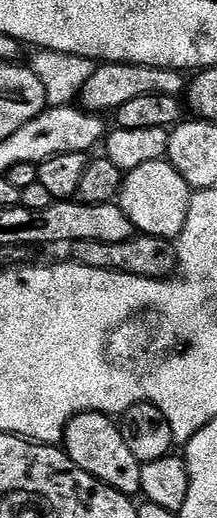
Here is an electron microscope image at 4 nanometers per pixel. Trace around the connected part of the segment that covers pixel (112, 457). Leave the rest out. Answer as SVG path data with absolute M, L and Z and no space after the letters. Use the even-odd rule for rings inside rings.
M81 414L77 416L64 433L62 446L73 464L85 470L90 476L94 476L99 482L105 482L119 494L129 496L140 494L142 463L136 459L134 452L130 452L130 448L126 448L126 440L122 436L119 425L109 415Z

